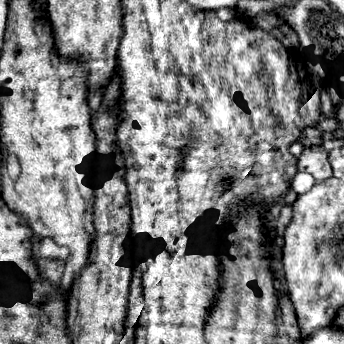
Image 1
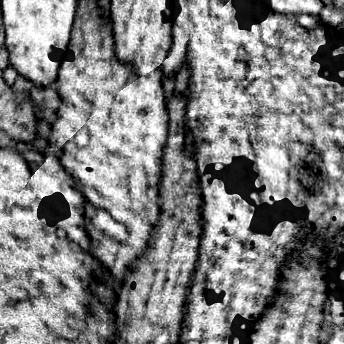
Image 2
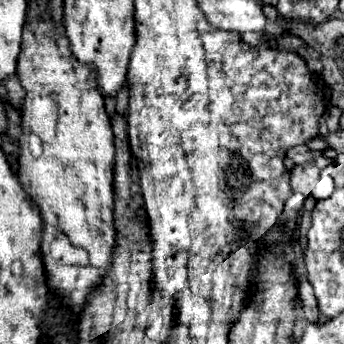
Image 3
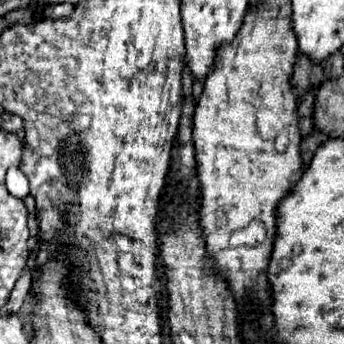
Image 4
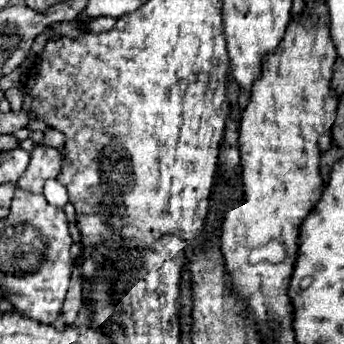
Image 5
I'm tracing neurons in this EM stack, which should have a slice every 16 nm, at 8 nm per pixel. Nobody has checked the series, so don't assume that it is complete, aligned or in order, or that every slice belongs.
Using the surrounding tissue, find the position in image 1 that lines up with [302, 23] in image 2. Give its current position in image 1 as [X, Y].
[221, 19]

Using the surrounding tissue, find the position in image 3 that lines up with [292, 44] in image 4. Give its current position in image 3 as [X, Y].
[21, 65]

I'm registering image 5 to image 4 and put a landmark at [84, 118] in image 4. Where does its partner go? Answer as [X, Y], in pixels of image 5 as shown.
[123, 129]

